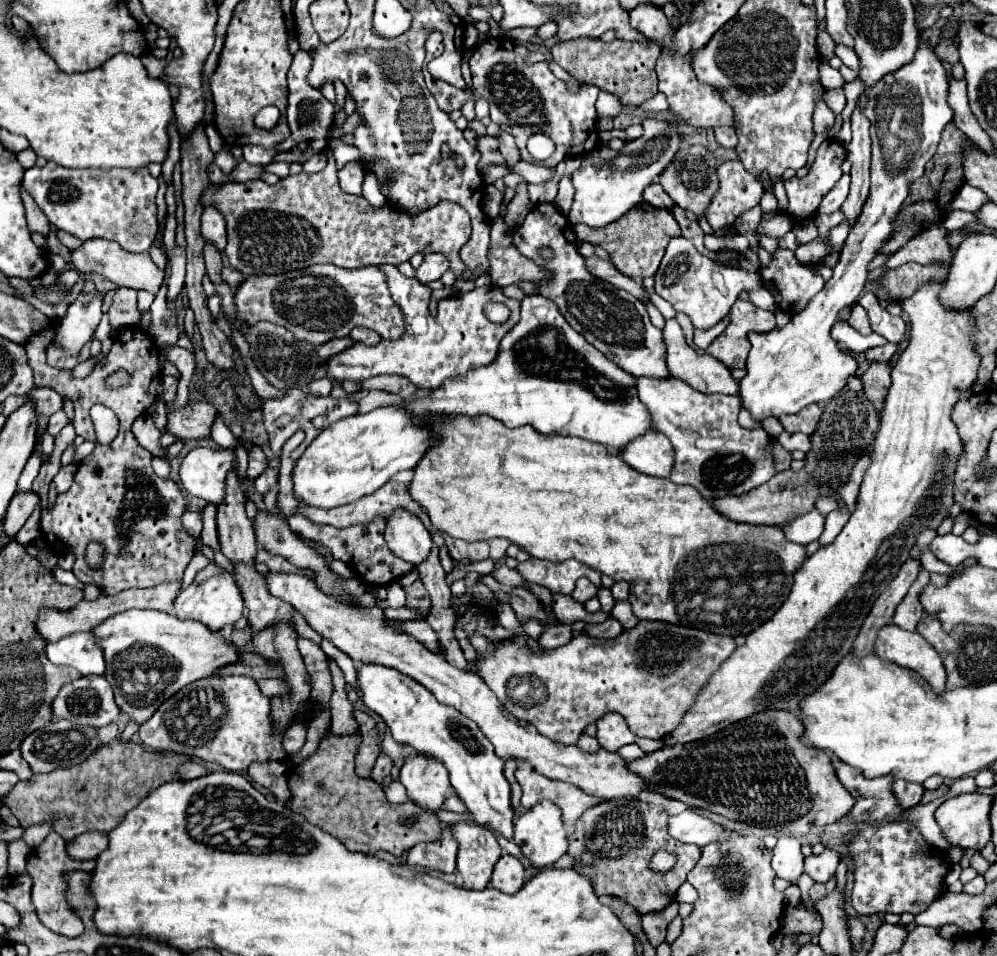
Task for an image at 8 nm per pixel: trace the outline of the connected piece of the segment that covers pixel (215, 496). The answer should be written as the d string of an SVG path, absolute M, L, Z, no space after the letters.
M195 447L183 459L181 483L191 495L217 505L225 499L225 479L235 467L237 457L233 451Z

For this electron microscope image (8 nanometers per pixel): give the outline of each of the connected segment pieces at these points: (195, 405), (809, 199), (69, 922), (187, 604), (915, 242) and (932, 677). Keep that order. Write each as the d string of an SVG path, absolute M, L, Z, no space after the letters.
M189 401L185 407L167 415L167 431L179 439L209 439L217 411L211 403Z
M819 145L813 169L807 177L798 179L794 176L784 181L784 189L789 199L789 207L785 213L791 219L811 219L817 213L823 195L827 195L833 189L833 185L841 179L841 163L845 159L845 153L841 155L841 149L833 147L835 145Z
M55 831L49 833L47 839L37 849L33 849L29 859L27 859L27 871L33 877L33 905L37 909L37 915L41 919L41 923L45 927L49 927L51 931L67 935L67 937L77 937L83 931L83 923L81 923L79 915L75 913L75 909L69 905L69 901L65 897L65 893L67 893L65 873L67 871L79 871L79 869L81 871L93 871L95 869L95 859L77 861L77 859L69 857L65 841Z
M225 569L219 575L213 575L211 579L203 581L201 585L191 583L187 589L181 591L181 595L175 601L175 615L179 619L201 621L203 625L207 625L213 631L221 631L229 625L235 625L235 621L243 615L243 609L245 609L245 603L243 603L241 589L237 581L233 579L233 575Z
M931 227L927 231L923 231L921 235L915 235L905 247L901 247L897 253L893 253L883 269L885 271L891 271L891 269L897 269L905 263L933 263L933 261L939 261L939 263L945 263L951 259L951 251L949 251L949 245L945 243L943 245L943 227Z
M889 623L877 635L875 653L881 659L917 671L933 687L933 691L945 691L947 675L941 657L919 633L911 633Z

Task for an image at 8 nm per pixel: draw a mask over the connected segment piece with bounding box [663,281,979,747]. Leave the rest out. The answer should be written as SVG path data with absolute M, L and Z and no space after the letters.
M931 281L927 285L921 287L921 291L917 291L917 295L905 299L901 305L903 305L903 311L909 315L909 333L911 333L911 339L909 339L909 345L907 349L899 355L899 361L893 365L893 385L889 389L889 395L885 399L885 409L883 409L883 415L881 415L881 429L875 437L875 453L873 453L873 463L869 467L869 471L865 473L863 477L863 483L861 483L861 489L859 489L859 497L857 497L857 507L851 515L851 519L847 521L847 525L843 527L843 531L837 535L835 543L829 545L829 547L823 547L819 549L817 553L813 553L811 557L807 557L805 565L801 565L801 569L795 573L795 581L793 581L793 587L791 587L791 593L789 597L785 599L783 607L775 611L775 615L765 621L761 627L757 627L757 631L749 633L745 643L741 647L737 647L733 651L733 655L713 673L713 677L705 683L705 687L697 693L697 699L693 701L693 707L689 707L689 711L683 715L681 723L677 725L677 729L673 729L665 739L665 747L673 747L677 743L689 743L689 741L697 741L697 739L703 739L703 737L709 737L721 729L725 729L729 723L737 723L741 719L747 719L749 715L755 715L757 711L765 711L769 707L773 709L785 709L785 711L793 711L795 715L799 715L799 703L805 695L809 695L809 691L815 691L817 687L821 687L821 683L825 683L825 679L829 679L829 675L833 673L833 667L837 667L837 663L851 651L853 647L853 641L865 621L865 617L869 615L873 603L877 601L877 597L889 587L889 583L893 581L893 577L897 575L899 567L907 561L909 557L909 549L913 547L913 541L917 537L917 533L921 533L923 529L937 529L941 525L941 521L945 517L949 517L949 507L953 505L953 473L955 473L955 461L959 459L959 455L963 453L963 445L961 445L961 439L957 435L957 427L955 423L951 421L951 411L953 411L953 405L959 401L961 395L965 395L971 385L975 383L977 379L977 367L979 367L979 357L977 353L973 351L973 343L971 343L971 335L975 331L975 321L971 319L971 311L949 311L945 309L943 305L939 305L939 289L941 289L941 283L937 281Z

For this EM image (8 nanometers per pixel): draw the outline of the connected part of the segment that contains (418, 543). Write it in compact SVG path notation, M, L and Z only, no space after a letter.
M401 507L393 511L393 515L389 515L385 541L397 557L413 565L419 565L421 561L425 561L425 555L429 555L433 547L431 533L425 529L421 519L417 519L417 515Z

